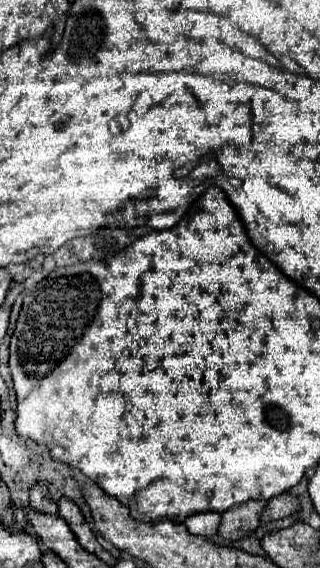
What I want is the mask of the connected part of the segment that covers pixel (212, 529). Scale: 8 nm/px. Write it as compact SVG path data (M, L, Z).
M204 511L204 513L190 515L190 517L184 519L184 525L194 535L214 537L218 533L218 527L220 527L220 513L216 513L216 511Z

